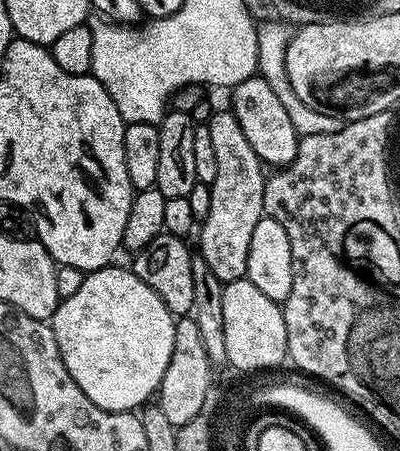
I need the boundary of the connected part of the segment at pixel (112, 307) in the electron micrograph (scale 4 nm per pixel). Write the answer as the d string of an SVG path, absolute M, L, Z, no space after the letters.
M111 265L109 267L101 267L98 271L89 272L83 278L80 289L76 289L76 293L72 293L72 297L59 302L58 308L54 310L52 326L60 357L68 369L68 373L72 373L72 381L76 381L76 385L80 385L80 389L88 397L88 401L100 405L100 409L105 411L134 411L141 408L157 392L160 381L164 377L164 369L168 369L168 360L172 358L172 337L174 336L175 318L176 316L168 309L168 305L164 305L164 301L160 301L160 297L156 297L156 293L152 289L148 289L148 285L144 285L144 281L140 281L140 277L136 277L133 270L126 268L125 271L122 267Z

